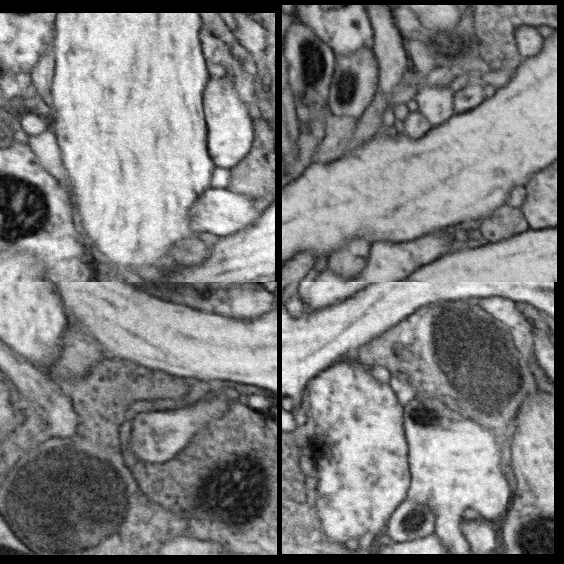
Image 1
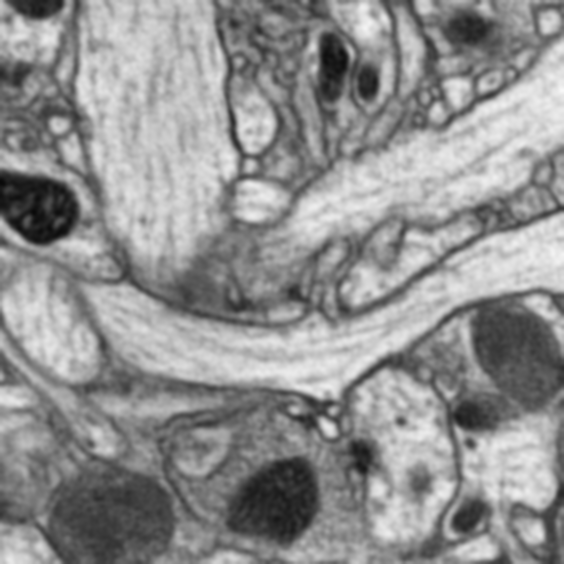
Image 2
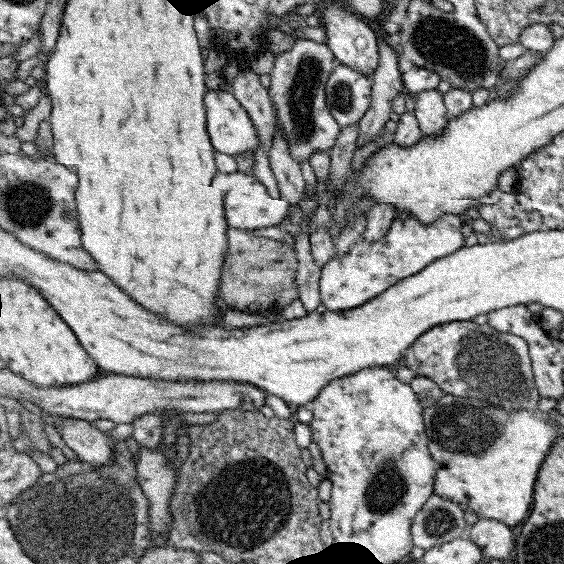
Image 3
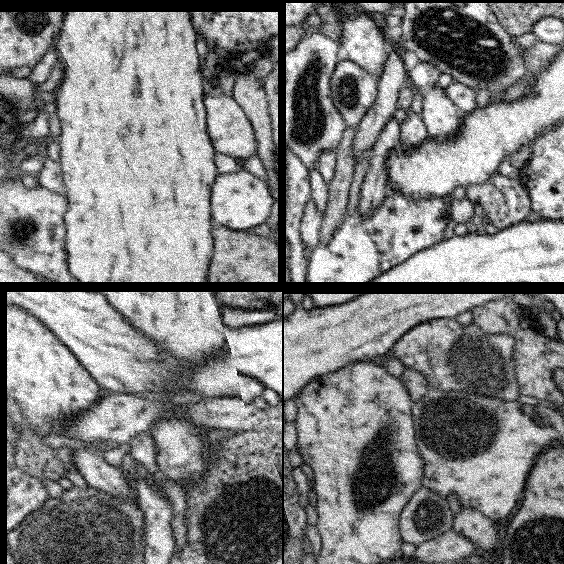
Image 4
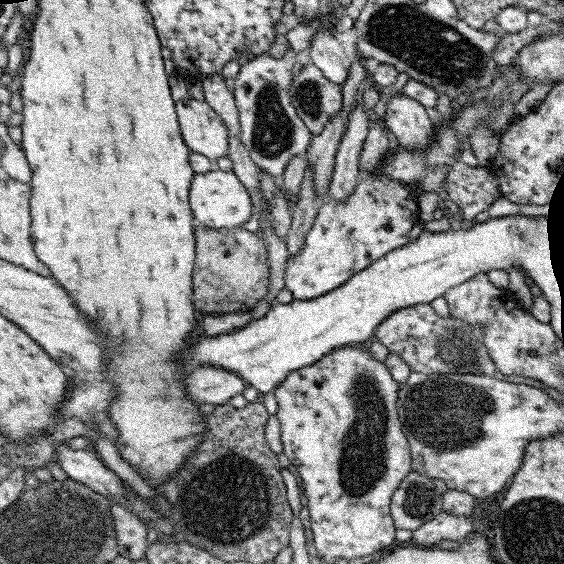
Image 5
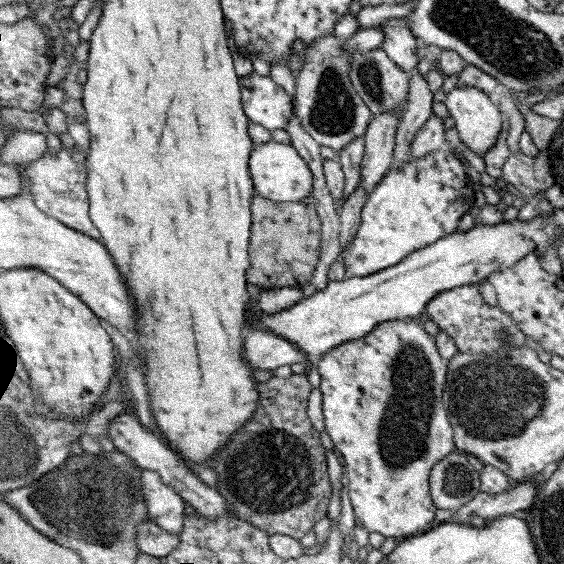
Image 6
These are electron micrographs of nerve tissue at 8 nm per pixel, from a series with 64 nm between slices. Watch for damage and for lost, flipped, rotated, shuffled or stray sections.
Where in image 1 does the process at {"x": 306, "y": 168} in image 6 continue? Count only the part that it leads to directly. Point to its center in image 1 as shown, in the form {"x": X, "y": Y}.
{"x": 219, "y": 211}

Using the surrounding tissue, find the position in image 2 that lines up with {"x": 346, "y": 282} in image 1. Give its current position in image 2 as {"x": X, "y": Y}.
{"x": 383, "y": 286}

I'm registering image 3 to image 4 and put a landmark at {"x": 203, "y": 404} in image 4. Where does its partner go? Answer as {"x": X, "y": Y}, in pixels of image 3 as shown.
{"x": 201, "y": 384}

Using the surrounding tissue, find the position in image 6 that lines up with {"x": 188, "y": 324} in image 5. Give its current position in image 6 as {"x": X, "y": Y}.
{"x": 238, "y": 293}

